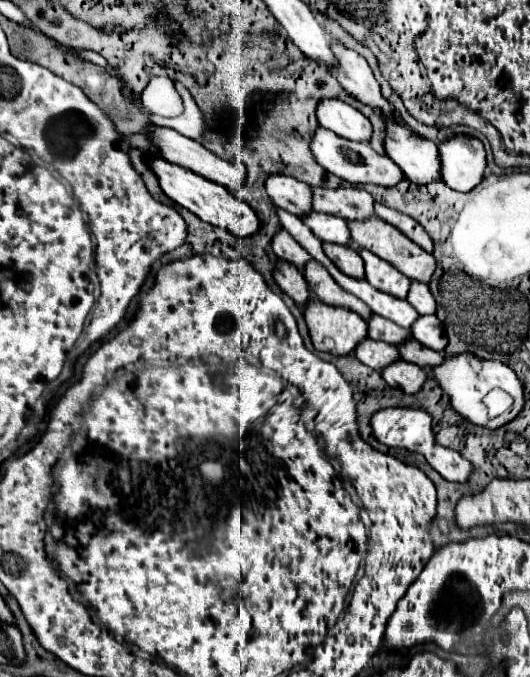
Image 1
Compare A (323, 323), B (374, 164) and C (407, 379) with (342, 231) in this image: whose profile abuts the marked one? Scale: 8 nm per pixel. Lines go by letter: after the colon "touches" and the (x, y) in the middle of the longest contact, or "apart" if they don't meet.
A: apart
B: apart
C: apart

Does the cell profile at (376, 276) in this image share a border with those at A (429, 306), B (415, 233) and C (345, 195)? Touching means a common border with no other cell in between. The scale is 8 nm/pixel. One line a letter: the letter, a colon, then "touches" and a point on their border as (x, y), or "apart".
A: touches (408, 289)
B: apart
C: apart

